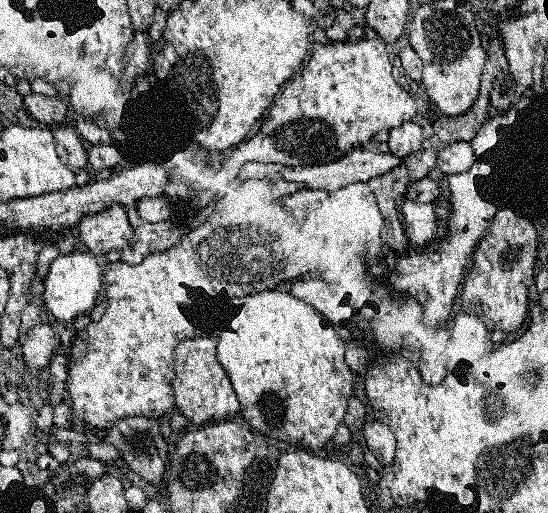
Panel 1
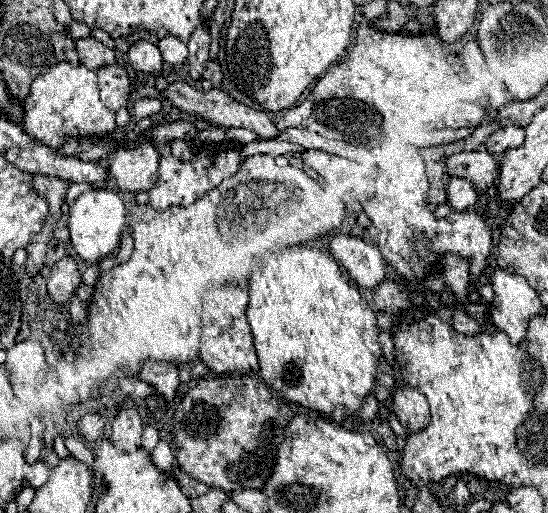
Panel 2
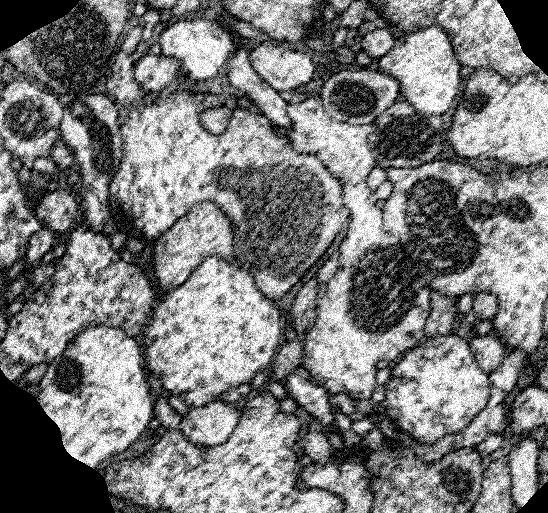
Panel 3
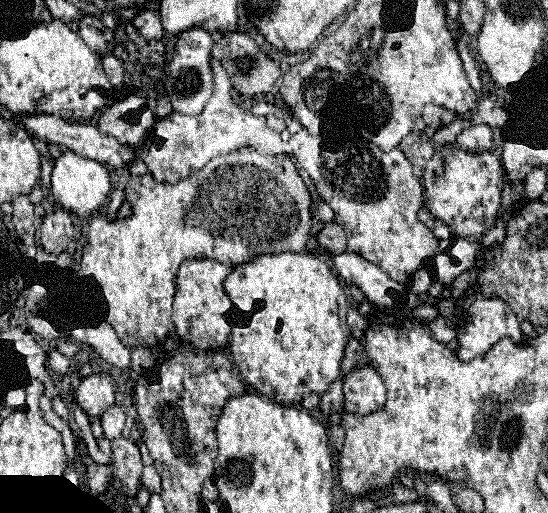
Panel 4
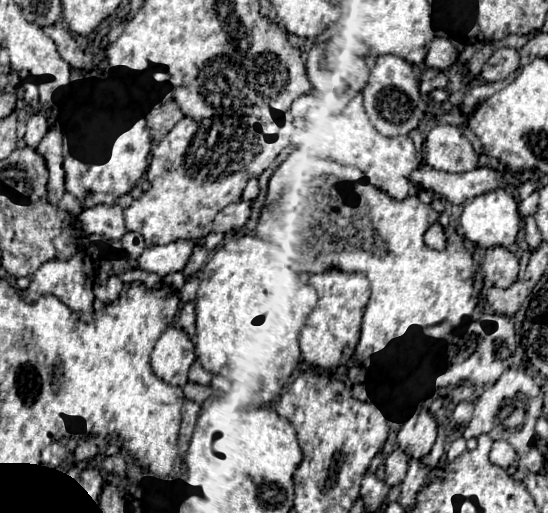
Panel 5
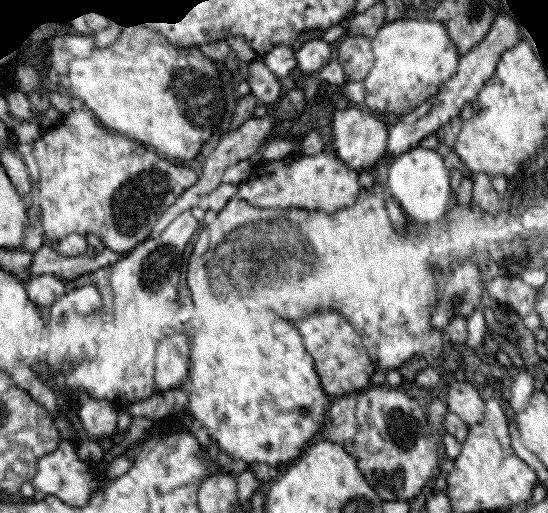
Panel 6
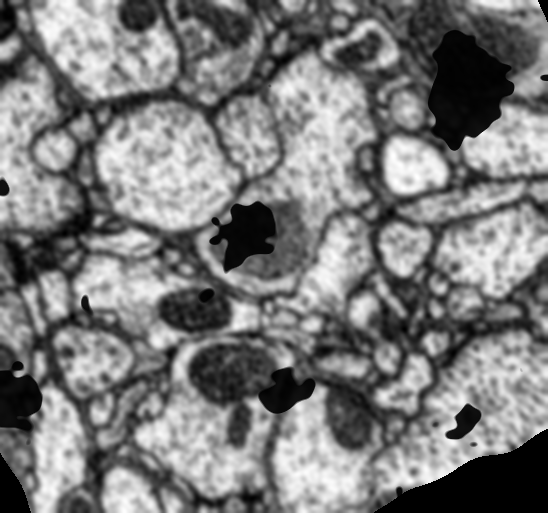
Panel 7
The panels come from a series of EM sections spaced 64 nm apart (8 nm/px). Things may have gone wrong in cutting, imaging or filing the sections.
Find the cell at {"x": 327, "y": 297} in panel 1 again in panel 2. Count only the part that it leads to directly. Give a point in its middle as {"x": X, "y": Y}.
{"x": 363, "y": 262}

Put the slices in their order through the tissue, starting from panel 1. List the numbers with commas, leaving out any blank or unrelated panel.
1, 2, 6, 7, 4, 5, 3

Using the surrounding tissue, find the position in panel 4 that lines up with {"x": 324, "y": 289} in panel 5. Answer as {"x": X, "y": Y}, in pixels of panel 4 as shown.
{"x": 219, "y": 275}

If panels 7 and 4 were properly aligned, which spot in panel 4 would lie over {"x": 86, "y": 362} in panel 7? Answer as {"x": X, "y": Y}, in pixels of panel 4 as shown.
{"x": 467, "y": 187}

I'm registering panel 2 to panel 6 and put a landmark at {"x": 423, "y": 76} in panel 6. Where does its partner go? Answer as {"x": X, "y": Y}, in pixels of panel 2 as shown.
{"x": 58, "y": 126}

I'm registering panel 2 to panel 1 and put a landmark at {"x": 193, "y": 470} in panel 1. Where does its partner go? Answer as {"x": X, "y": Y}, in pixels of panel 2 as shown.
{"x": 202, "y": 414}

